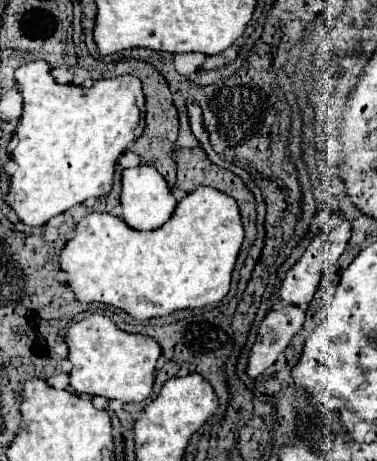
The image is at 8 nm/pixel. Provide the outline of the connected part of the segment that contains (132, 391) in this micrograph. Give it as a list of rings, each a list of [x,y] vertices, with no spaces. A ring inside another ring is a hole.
[[[94,313],[84,317],[78,323],[72,323],[66,331],[64,337],[66,345],[68,345],[68,361],[72,363],[72,371],[70,371],[70,391],[78,393],[78,395],[100,395],[106,399],[118,399],[124,403],[140,403],[144,401],[150,393],[152,393],[152,385],[154,385],[154,371],[156,371],[156,363],[160,359],[160,347],[152,337],[144,337],[144,335],[132,335],[126,331],[120,331],[108,317]]]

